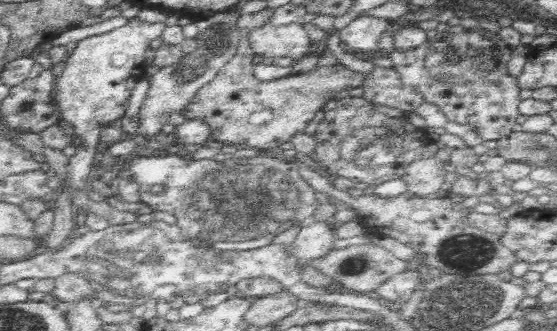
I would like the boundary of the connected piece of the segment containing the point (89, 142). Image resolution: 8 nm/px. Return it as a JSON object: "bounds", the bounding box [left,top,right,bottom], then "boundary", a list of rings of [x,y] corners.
{"bounds":[55,17,166,192],"boundary":[[[133,17],[129,19],[126,25],[122,25],[118,29],[84,38],[76,45],[76,49],[70,55],[67,55],[66,65],[64,65],[58,81],[56,81],[56,91],[58,93],[56,93],[57,96],[55,98],[63,119],[74,125],[74,135],[78,135],[78,139],[82,139],[84,147],[86,147],[86,149],[79,149],[78,147],[76,155],[70,158],[70,163],[68,163],[68,176],[70,176],[68,177],[68,188],[70,190],[80,192],[89,187],[87,180],[94,165],[93,158],[97,155],[96,149],[99,145],[101,133],[110,121],[123,117],[126,111],[124,103],[132,95],[134,85],[140,79],[145,78],[144,71],[146,64],[144,62],[144,52],[149,49],[150,42],[153,39],[162,35],[165,27],[166,24],[164,22],[149,23],[140,20],[138,17]]]}

